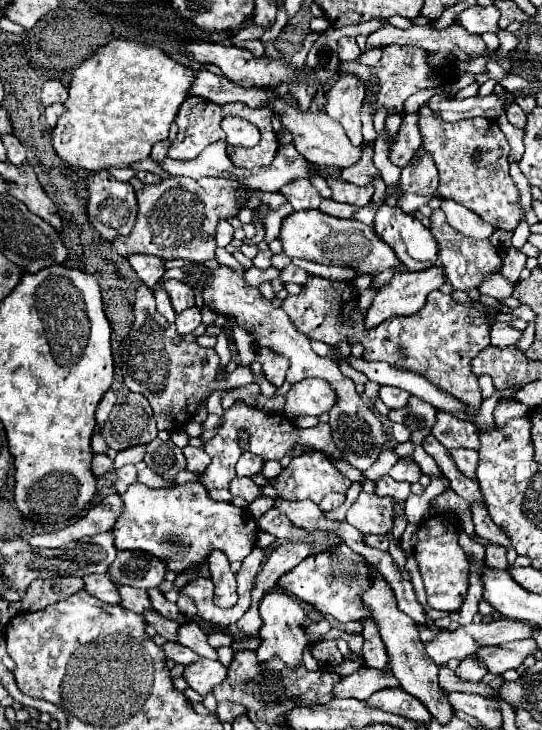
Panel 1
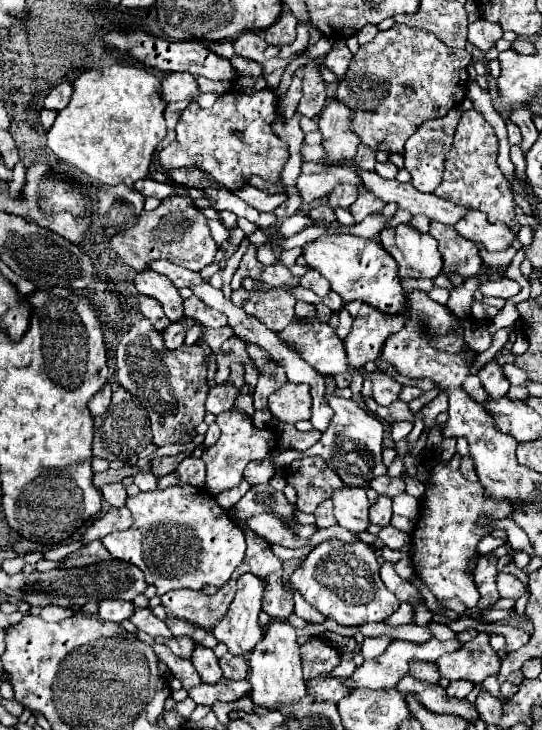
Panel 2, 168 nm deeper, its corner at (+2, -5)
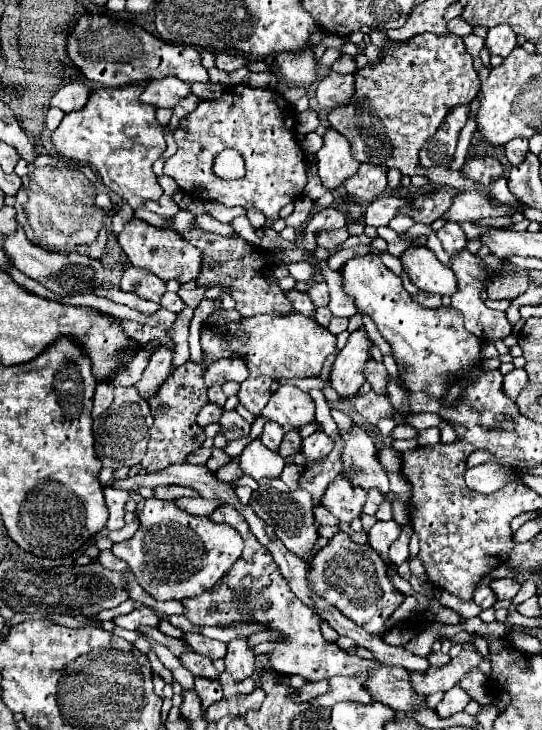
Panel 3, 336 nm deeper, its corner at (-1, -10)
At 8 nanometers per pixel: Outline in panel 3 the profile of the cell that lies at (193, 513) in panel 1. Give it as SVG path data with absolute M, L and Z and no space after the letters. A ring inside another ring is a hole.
M147 499L139 513L139 529L129 541L113 545L113 555L123 559L137 583L157 601L187 599L209 591L239 559L243 551L241 535L227 523L213 523L207 517L189 515L171 501Z

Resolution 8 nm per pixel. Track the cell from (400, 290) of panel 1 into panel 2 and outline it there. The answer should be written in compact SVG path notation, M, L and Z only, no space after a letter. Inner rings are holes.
M362 304L358 316L354 318L350 334L344 338L344 348L350 360L350 366L360 368L368 360L376 360L384 346L388 334L402 330L408 320L410 306L400 314L382 314L374 306Z

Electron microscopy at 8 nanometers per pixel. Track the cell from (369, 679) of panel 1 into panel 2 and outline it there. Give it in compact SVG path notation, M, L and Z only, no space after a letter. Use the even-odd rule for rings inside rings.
M328 678L324 682L320 682L318 686L310 688L308 694L316 700L316 702L336 702L342 700L346 694L350 694L350 688L346 686L344 678Z

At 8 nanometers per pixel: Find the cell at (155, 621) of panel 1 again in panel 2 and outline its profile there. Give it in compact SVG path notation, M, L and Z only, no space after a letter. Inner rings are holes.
M172 636L172 638L156 638L156 642L166 644L176 656L180 658L190 658L192 650L194 650L194 642L190 636Z

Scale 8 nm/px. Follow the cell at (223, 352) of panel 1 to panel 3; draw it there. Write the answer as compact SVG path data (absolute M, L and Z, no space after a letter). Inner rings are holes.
M207 403L207 405L199 411L199 415L197 415L197 425L205 427L205 425L209 425L209 423L217 423L219 417L221 417L221 413L223 413L221 407L217 407L215 403Z

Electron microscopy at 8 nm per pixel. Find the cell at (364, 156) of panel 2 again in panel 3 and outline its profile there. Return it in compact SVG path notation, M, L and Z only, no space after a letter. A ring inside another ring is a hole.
M359 165L357 175L353 175L351 179L345 181L345 189L353 199L361 201L363 205L371 203L387 187L385 173L387 173L387 169L381 165Z

